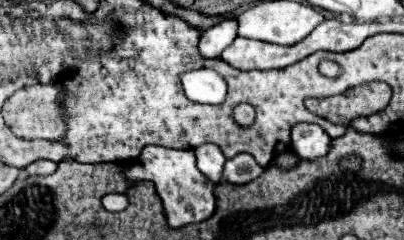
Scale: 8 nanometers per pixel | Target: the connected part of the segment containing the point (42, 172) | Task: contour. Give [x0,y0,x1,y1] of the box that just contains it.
[25,162,55,176]

